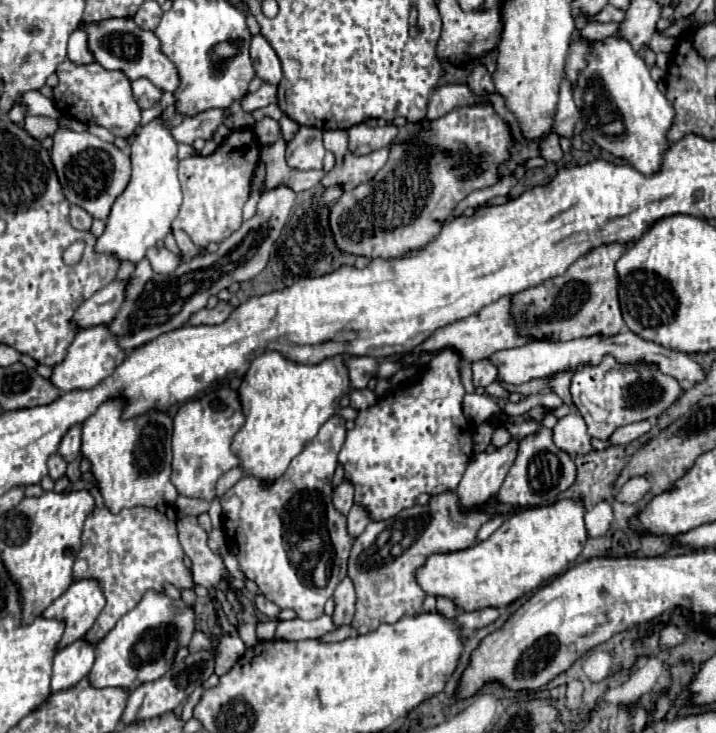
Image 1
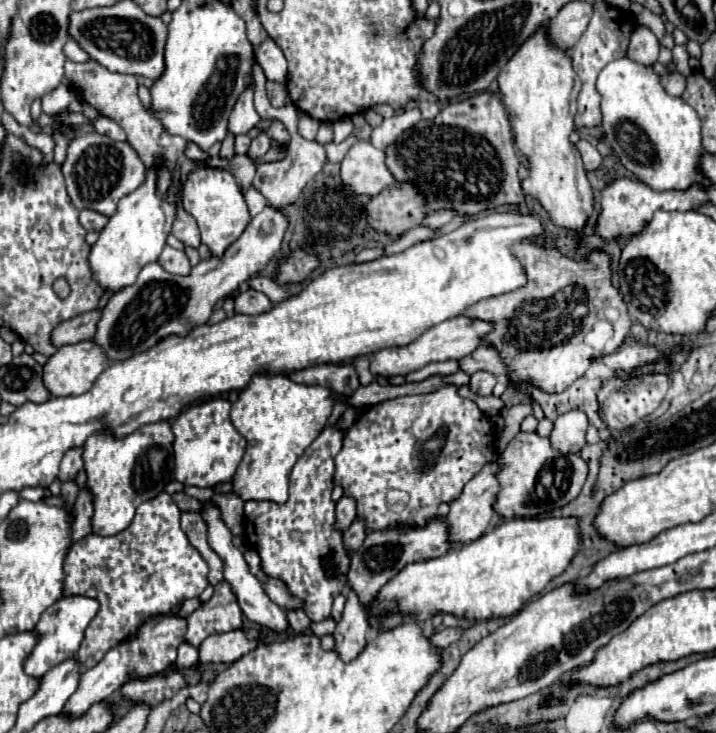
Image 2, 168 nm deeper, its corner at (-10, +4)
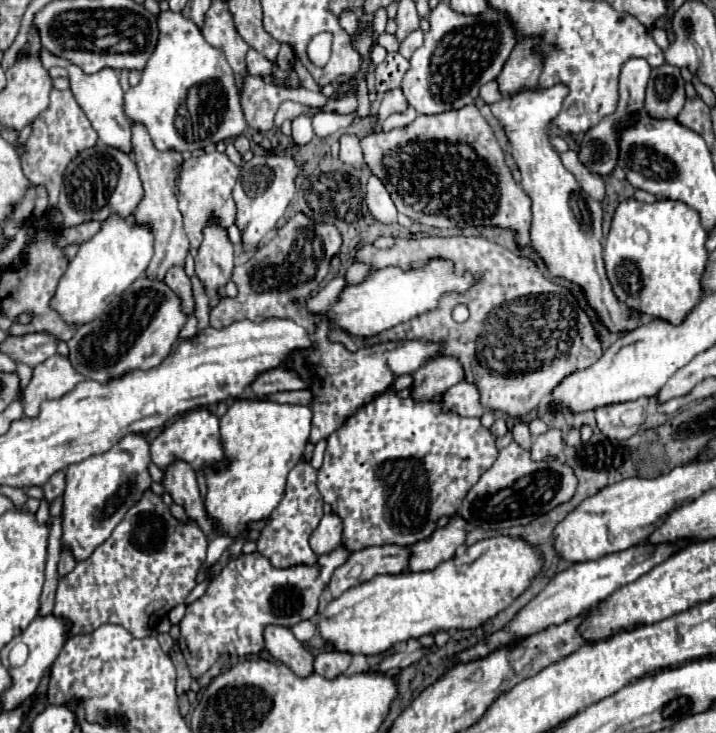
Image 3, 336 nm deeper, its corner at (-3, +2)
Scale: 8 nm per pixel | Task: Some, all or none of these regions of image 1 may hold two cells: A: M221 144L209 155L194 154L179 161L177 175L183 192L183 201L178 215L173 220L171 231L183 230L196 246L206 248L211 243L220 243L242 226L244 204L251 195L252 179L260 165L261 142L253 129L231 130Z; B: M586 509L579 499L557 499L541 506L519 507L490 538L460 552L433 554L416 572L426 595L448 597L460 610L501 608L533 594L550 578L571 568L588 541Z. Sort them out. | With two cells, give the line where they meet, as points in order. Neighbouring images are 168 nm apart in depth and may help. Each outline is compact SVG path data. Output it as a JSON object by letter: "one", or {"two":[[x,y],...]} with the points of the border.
{"A":"one","B":"one"}

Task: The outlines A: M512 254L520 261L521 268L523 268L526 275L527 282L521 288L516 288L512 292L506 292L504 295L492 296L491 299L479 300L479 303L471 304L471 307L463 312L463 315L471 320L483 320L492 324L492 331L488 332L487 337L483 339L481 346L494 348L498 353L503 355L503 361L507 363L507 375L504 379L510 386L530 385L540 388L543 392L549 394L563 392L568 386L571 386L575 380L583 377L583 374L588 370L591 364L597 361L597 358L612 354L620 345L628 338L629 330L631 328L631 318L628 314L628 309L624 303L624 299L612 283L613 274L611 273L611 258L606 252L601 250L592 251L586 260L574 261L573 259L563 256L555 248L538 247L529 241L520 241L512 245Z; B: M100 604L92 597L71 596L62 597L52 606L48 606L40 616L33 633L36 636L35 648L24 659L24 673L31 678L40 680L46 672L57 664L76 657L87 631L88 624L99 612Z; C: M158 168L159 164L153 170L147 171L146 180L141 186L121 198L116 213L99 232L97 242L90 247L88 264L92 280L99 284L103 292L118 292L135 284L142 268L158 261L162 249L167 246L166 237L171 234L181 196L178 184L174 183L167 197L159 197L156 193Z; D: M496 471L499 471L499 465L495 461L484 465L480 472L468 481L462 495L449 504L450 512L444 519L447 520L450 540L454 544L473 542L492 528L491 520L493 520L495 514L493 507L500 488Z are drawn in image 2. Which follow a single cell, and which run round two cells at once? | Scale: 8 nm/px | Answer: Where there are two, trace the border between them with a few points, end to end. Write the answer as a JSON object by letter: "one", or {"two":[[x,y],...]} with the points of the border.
{"A":"one","B":"one","C":"one","D":"one"}

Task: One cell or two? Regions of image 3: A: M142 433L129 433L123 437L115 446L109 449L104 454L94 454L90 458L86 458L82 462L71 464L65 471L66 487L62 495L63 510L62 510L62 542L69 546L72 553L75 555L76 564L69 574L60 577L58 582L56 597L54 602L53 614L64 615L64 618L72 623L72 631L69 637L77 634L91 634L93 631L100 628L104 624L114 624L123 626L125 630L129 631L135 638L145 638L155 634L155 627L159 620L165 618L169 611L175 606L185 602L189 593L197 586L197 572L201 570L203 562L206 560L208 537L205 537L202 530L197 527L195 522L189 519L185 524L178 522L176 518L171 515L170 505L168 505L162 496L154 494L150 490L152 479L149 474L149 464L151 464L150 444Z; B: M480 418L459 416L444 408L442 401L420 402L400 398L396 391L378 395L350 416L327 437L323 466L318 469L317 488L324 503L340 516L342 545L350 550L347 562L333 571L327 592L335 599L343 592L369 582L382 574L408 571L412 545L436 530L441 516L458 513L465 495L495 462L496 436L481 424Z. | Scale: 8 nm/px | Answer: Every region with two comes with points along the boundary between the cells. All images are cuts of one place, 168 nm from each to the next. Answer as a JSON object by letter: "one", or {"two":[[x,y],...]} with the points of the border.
{"A":{"two":[[149,490],[124,514],[112,532],[88,556],[76,560]]},"B":{"two":[[411,546],[386,542],[382,545],[363,546],[351,552]]}}

